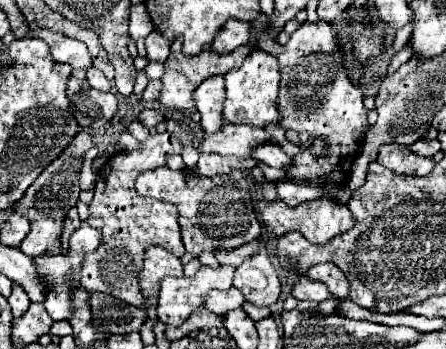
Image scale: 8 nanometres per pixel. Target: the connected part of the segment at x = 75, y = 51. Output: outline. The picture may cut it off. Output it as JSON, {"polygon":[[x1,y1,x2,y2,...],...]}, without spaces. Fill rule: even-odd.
{"polygon":[[41,28,29,30,29,36,45,40,57,62,67,62,67,64,71,64,71,68,81,68,81,70,87,70,93,66,93,56,85,48,85,44,79,40,61,36,51,30,41,30]]}

